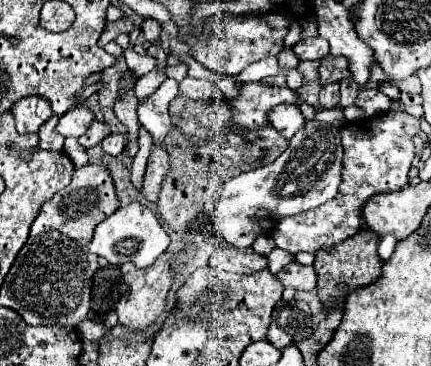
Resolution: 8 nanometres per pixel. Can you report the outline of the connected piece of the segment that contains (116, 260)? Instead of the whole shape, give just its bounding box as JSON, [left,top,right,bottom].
[89,203,169,269]

